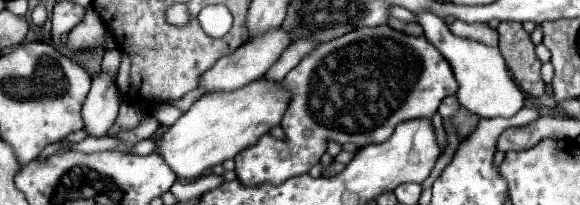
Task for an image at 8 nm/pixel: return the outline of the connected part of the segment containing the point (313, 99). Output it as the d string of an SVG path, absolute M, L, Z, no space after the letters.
M387 24L375 28L357 28L341 38L321 44L317 50L305 56L281 84L285 84L285 88L293 94L289 108L281 120L285 140L277 140L265 134L255 146L239 152L233 158L235 174L245 186L257 186L265 182L281 184L285 178L307 174L323 156L329 140L337 144L351 142L357 148L373 142L385 142L399 122L413 118L431 118L441 100L453 96L459 88L449 62L425 36L407 36Z

